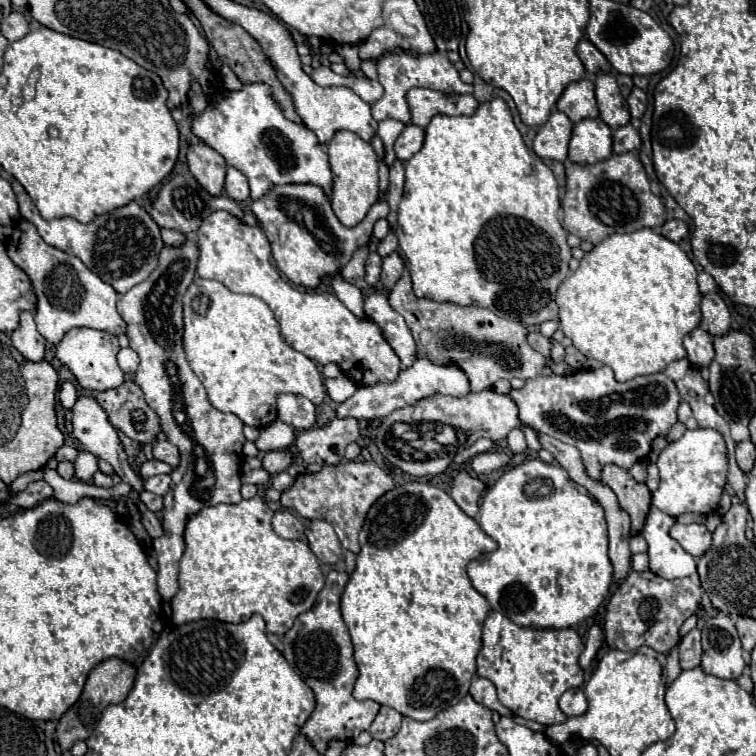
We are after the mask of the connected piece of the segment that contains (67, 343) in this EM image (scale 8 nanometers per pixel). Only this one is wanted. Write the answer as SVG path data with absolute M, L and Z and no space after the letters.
M71 329L71 331L65 333L65 337L57 345L57 359L71 369L71 373L75 375L77 383L83 389L87 389L87 391L107 391L107 389L119 387L125 381L125 373L119 369L117 359L115 359L117 351L119 351L119 343L117 343L117 337L111 335L111 333L105 333L105 331L99 331L99 329Z

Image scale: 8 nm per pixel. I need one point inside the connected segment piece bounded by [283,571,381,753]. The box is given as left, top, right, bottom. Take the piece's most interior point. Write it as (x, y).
(322, 654)

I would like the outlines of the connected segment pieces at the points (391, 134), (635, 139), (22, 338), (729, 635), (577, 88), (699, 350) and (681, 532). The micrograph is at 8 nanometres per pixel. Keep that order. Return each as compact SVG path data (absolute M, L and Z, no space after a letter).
M385 119L379 123L379 129L377 129L377 135L381 137L383 145L385 145L385 161L387 165L391 165L395 161L395 151L393 151L393 145L397 141L397 137L401 135L401 131L405 129L405 125L401 121L395 121L395 119Z
M625 125L613 131L613 153L627 153L641 147L641 137L633 125Z
M29 311L21 313L19 327L13 331L11 341L15 349L27 359L27 361L41 361L45 355L45 339L37 331L37 325L33 321L33 315Z
M723 613L707 617L703 621L701 633L703 633L703 657L701 657L703 671L721 679L737 679L743 673L745 659L731 617Z
M581 79L567 85L557 101L557 109L563 111L573 123L579 123L589 117L597 119L599 109L595 101L595 85L589 79Z
M695 329L691 331L685 339L683 345L687 349L687 359L691 361L691 365L695 367L709 367L709 363L713 361L715 353L713 353L713 343L711 337L703 331L703 329Z
M689 523L689 525L673 525L671 537L679 541L679 545L691 553L693 557L701 557L701 553L707 553L713 543L711 531L703 523Z

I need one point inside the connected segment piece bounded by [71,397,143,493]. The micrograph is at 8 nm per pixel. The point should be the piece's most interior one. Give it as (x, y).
(91, 426)

